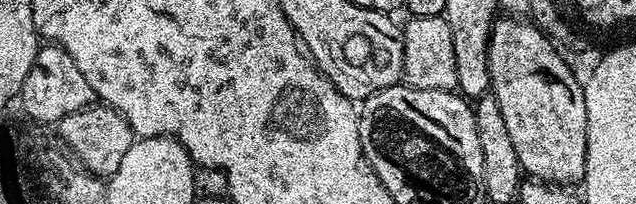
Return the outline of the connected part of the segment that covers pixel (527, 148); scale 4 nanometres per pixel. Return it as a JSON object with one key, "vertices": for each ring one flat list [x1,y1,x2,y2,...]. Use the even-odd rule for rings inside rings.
{"vertices":[[501,16,493,23,489,34,489,89,499,104,499,112,503,112,503,124,507,124,507,133,511,136,511,144,515,144,515,156,519,156,521,169,530,179,573,188,585,176,587,104,582,79,573,75,572,68,561,55,562,51,532,21]]}

